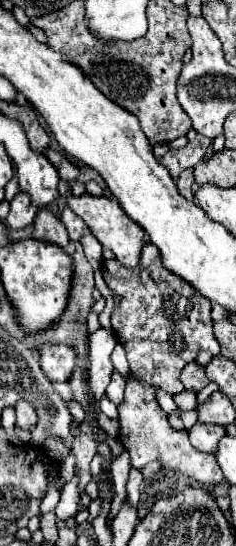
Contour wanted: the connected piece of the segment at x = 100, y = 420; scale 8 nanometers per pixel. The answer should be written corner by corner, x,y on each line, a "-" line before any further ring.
100,410
97,411
97,423
99,427
105,431
109,432
109,436
117,437
120,434
119,418
110,419
105,416

